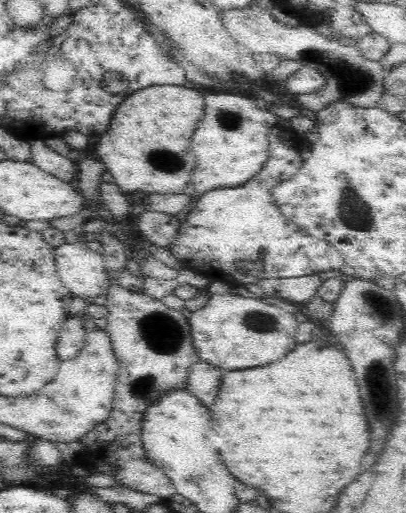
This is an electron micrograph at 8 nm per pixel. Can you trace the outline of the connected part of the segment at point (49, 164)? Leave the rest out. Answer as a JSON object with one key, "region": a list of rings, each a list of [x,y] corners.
{"region":[[[29,135],[32,163],[39,169],[51,173],[65,183],[76,181],[78,167],[76,152],[63,148],[55,140],[34,138]]]}

